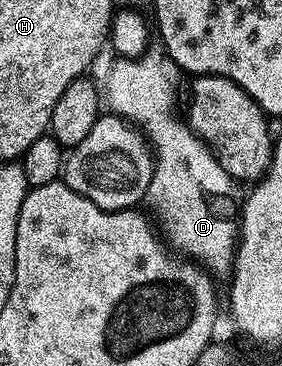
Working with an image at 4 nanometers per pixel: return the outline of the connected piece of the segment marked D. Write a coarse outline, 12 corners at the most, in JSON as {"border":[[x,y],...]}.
{"border":[[167,54],[117,59],[106,104],[151,142],[148,187],[189,257],[238,243],[237,185],[176,117]]}

